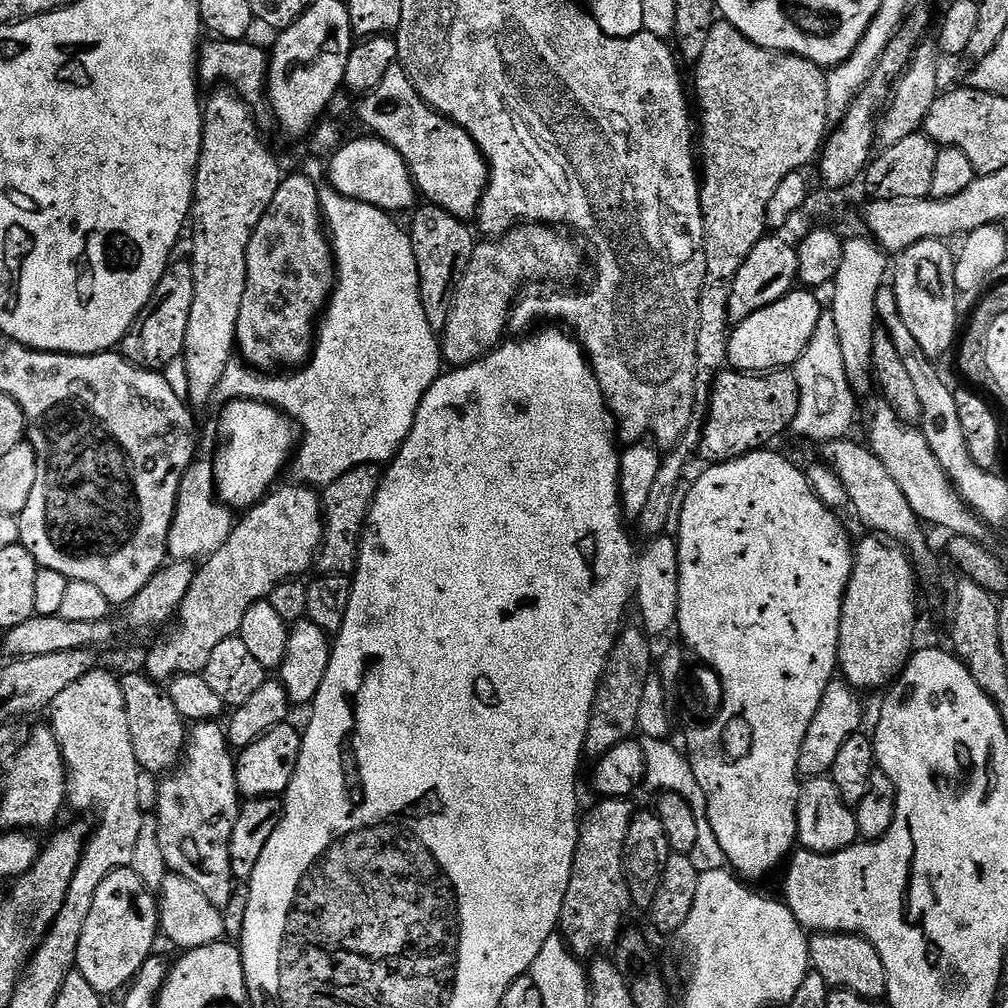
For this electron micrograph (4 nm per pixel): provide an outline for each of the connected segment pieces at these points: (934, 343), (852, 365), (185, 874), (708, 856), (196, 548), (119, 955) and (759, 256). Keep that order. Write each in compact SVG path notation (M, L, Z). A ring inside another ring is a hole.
M942 240L914 242L914 246L895 257L894 271L890 276L902 322L906 322L910 334L918 338L918 346L922 346L922 350L926 350L926 354L933 358L939 357L939 352L949 351L950 339L947 336L951 335L951 323L958 316L958 293L954 278L956 257L953 249L948 247Z
M866 236L844 240L841 265L838 266L838 274L835 275L830 290L830 293L832 292L830 311L834 314L847 380L850 382L852 392L860 398L874 390L872 360L873 338L878 330L876 300L885 285L889 270L889 257L874 240Z
M206 720L191 725L190 735L182 753L182 763L171 774L165 775L156 792L158 846L162 846L162 858L169 873L194 882L210 902L221 910L230 902L234 877L230 858L230 838L234 834L234 822L240 813L242 797L236 777L236 756L228 742L228 733L223 723Z
M644 736L642 745L645 754L645 778L647 787L656 788L660 792L673 792L682 797L694 810L694 818L698 818L698 839L694 842L694 850L687 853L690 862L694 862L694 870L709 872L710 870L722 870L728 864L726 854L722 846L718 846L718 837L714 835L714 826L710 826L708 817L708 803L702 786L698 786L698 778L694 778L692 761L687 755L684 756L672 745L671 739L655 740Z
M197 458L182 474L178 502L171 513L172 529L168 535L168 550L173 561L200 562L213 556L230 538L234 527L233 509L222 503L216 494L216 475L211 459Z
M133 868L114 870L98 886L98 894L94 894L94 906L90 906L86 926L82 926L82 938L78 938L75 967L96 992L119 993L131 985L138 970L153 955L155 948L152 947L159 932L160 910L153 889L138 878Z
M765 234L742 262L742 270L738 270L738 278L734 278L734 286L730 290L729 325L741 324L750 318L750 314L778 302L797 287L798 254L795 247L791 243L788 245L780 236L783 235Z

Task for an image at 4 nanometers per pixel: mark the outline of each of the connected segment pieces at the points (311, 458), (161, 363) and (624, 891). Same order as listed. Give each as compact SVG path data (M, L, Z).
M328 190L322 196L322 211L324 223L330 233L330 243L336 258L336 286L332 289L332 299L329 300L327 309L322 317L322 323L318 328L316 343L312 349L310 359L293 376L276 376L280 374L265 374L255 368L249 368L243 362L233 362L226 366L226 374L222 374L222 382L216 387L216 396L221 401L227 402L237 398L250 400L263 400L285 412L296 421L301 433L302 443L295 453L290 464L290 472L297 476L299 483L304 486L327 486L333 484L342 474L354 470L363 464L374 464L377 466L387 465L396 459L396 454L408 440L413 426L416 425L418 406L430 390L430 386L442 375L442 344L438 339L437 332L432 329L430 322L426 322L426 310L422 310L422 294L420 293L420 279L418 278L418 262L414 258L414 246L412 237L407 231L404 232L395 224L393 213L384 212L378 206L370 206L366 202L351 200L341 196L335 190Z
M187 259L178 260L169 263L168 271L158 282L150 302L138 314L138 318L118 345L119 355L137 368L162 370L184 355L190 306L194 306L194 270Z
M601 799L601 804L596 804L588 813L583 813L580 820L580 837L578 838L578 846L576 847L576 853L574 854L574 866L572 867L572 873L570 874L570 886L566 886L566 898L562 902L562 914L560 915L560 923L558 925L559 931L562 933L565 940L568 941L568 947L577 958L595 957L603 948L611 949L615 945L616 941L620 939L622 933L625 931L626 923L624 919L628 916L628 911L633 911L634 905L632 902L632 895L628 889L628 883L624 880L624 847L626 846L626 830L630 830L630 822L632 821L632 814L634 811L634 805L631 799Z

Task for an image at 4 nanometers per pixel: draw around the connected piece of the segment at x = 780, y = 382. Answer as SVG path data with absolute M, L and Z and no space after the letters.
M725 370L715 377L712 390L712 405L708 408L708 421L702 424L698 453L699 459L708 460L704 462L709 465L725 464L728 460L767 449L771 440L791 429L798 414L800 391L792 370L763 374Z

